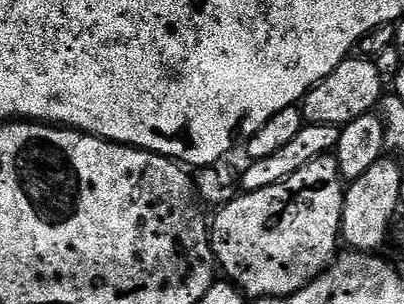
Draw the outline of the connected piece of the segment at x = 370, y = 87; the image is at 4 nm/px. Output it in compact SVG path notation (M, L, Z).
M348 57L302 98L300 110L306 123L332 125L341 129L347 123L373 112L383 98L384 84L377 62L373 59Z

